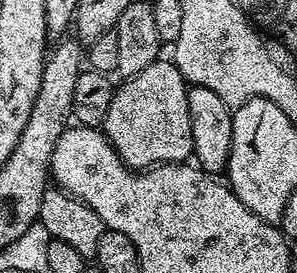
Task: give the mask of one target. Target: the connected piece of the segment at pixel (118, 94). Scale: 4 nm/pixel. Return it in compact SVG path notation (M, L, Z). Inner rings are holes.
M170 59L153 61L116 87L101 131L123 161L136 170L156 164L182 164L193 156L193 126L189 126L187 79Z

